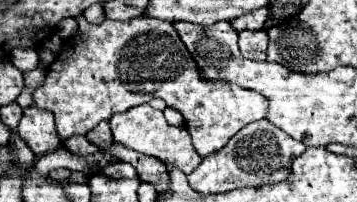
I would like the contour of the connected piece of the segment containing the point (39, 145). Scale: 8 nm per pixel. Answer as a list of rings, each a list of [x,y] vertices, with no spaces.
[[[29,107],[23,111],[23,119],[17,127],[17,133],[35,153],[35,157],[41,157],[45,153],[51,153],[63,147],[55,131],[55,119],[51,115],[53,113],[41,111],[37,107]]]

